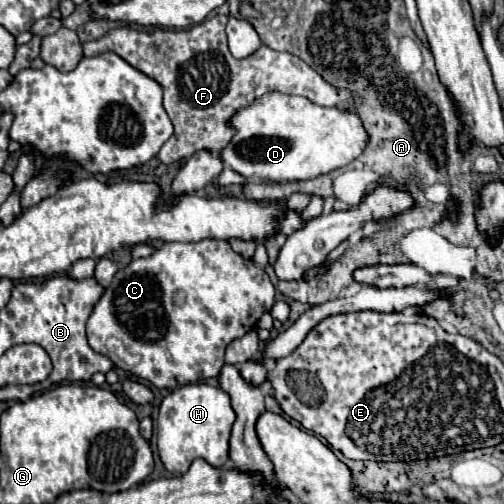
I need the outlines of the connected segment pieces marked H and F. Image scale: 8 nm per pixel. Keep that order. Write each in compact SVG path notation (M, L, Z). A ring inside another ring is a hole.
M192 383L192 385L182 385L168 393L160 405L160 413L157 418L157 449L164 467L172 475L184 475L192 461L196 457L208 461L212 467L222 467L228 461L228 439L230 439L230 429L234 423L234 411L230 405L230 397L220 389L212 387L208 383Z
M216 15L210 17L190 29L184 31L174 31L174 29L156 29L156 33L144 33L144 31L136 31L130 27L118 27L112 29L110 33L106 33L102 39L98 41L88 41L84 45L84 55L98 55L102 51L114 51L118 53L124 61L128 61L132 67L136 67L138 71L146 73L150 79L154 79L162 91L164 91L164 109L174 125L174 135L170 137L170 141L166 141L158 153L158 159L164 165L176 163L180 159L188 159L198 151L212 151L212 155L220 153L228 141L234 135L234 129L228 125L228 119L242 107L248 107L254 99L258 99L262 93L268 91L280 91L280 93L302 93L306 99L314 101L316 105L322 107L346 107L352 101L350 91L346 89L334 89L330 87L314 69L310 69L300 57L290 55L290 53L280 53L274 51L270 47L260 47L258 51L254 51L252 55L248 55L248 59L236 59L230 51L228 51L228 41L226 41L226 23L228 17L226 15ZM146 49L146 53L150 57L142 57L140 51Z

